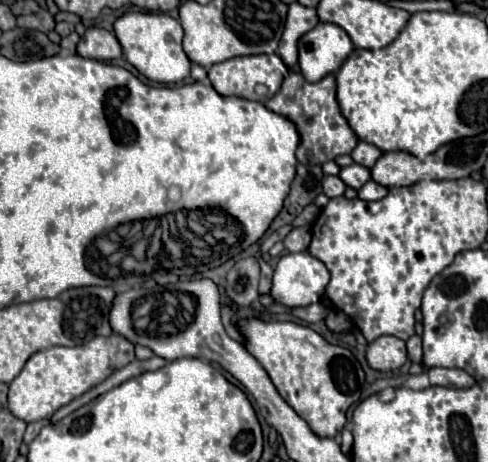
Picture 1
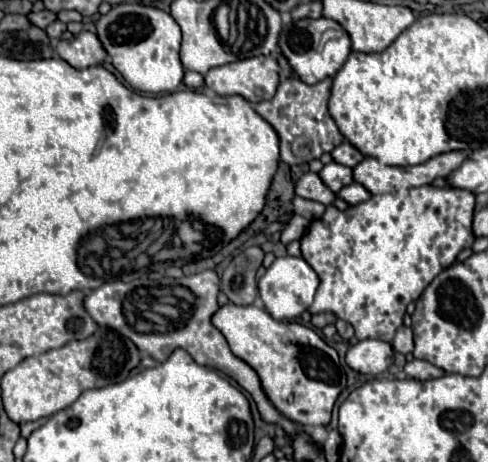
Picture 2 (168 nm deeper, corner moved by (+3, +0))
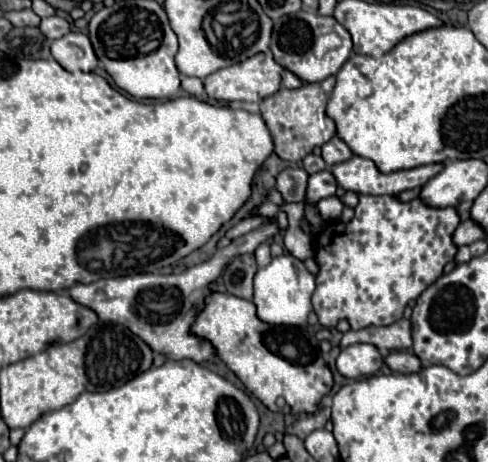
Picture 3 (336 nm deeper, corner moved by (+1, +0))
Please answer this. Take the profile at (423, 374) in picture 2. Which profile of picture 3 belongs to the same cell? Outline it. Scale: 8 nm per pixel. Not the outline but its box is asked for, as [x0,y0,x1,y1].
[383,352,421,374]

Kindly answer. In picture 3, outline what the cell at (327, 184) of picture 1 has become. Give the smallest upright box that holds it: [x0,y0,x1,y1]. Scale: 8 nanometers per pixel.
[275,168,309,202]

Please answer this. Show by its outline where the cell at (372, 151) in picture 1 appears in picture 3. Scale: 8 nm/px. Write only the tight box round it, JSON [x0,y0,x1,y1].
[321,136,353,166]

